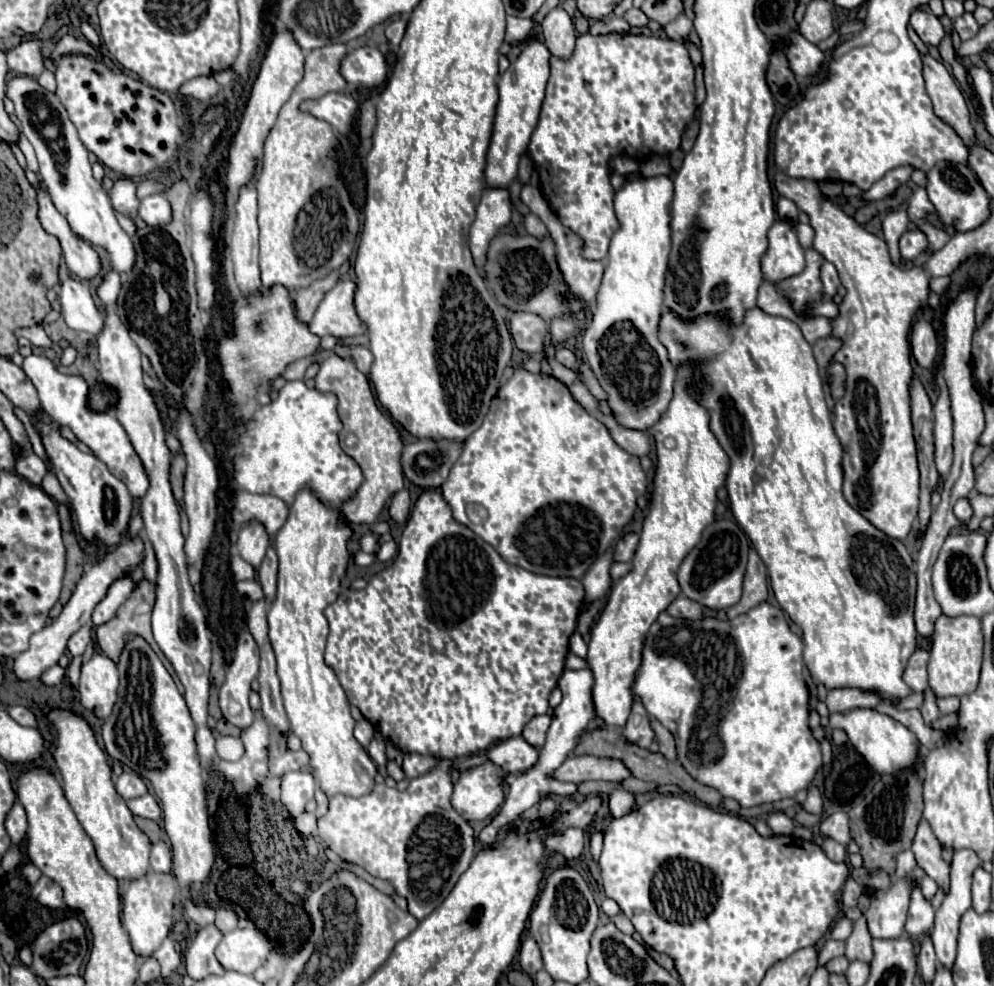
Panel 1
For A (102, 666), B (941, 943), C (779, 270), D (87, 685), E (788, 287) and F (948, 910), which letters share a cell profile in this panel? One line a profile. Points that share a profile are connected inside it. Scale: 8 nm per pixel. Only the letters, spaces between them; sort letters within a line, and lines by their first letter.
A D
B F
C
E

